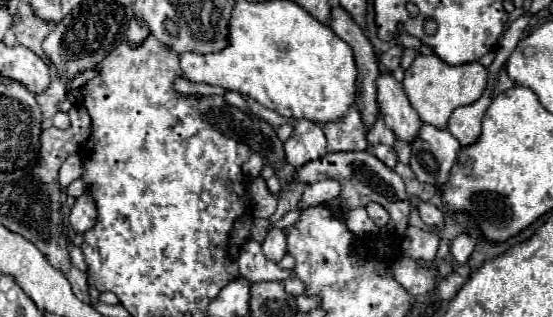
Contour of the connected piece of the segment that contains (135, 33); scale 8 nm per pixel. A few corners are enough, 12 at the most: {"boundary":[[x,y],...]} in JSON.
{"boundary":[[136,18],[130,20],[128,42],[144,42],[150,30]]}

